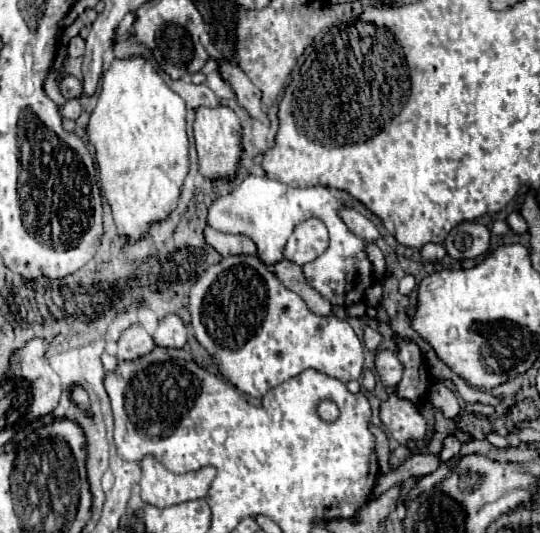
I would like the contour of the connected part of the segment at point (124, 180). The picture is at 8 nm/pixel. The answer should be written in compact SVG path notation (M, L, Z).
M115 59L109 71L103 75L101 93L91 113L87 135L95 147L95 159L99 167L99 181L103 195L107 197L117 233L125 241L141 241L153 223L163 221L177 207L183 181L189 173L189 139L185 131L185 101L173 93L165 81L163 72L157 71L149 59Z

